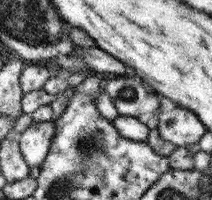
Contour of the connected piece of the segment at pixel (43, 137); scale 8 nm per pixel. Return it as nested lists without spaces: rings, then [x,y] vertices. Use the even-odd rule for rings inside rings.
[[[32,121],[20,134],[17,141],[19,152],[29,168],[39,167],[44,161],[53,135],[54,123],[51,121],[44,123]]]

